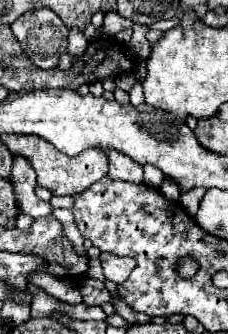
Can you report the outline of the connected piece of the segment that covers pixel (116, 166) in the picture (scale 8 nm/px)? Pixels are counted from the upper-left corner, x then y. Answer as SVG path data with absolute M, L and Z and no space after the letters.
M104 150L104 152L108 156L108 160L110 160L108 176L112 180L124 180L124 182L132 182L132 184L144 182L140 164L136 164L132 158L128 158L126 154L120 154L116 150Z

